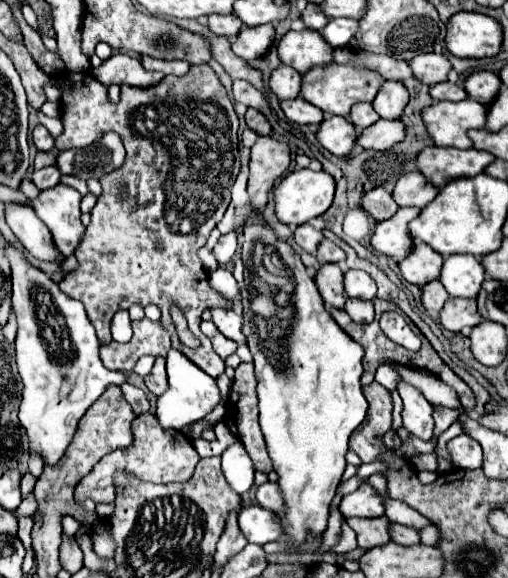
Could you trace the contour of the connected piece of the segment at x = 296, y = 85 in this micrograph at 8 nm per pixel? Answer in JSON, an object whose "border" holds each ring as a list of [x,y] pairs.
{"border":[[[281,64],[277,70],[271,72],[269,88],[279,100],[297,98],[299,90],[301,90],[301,74],[297,70],[287,68],[285,64]]]}

